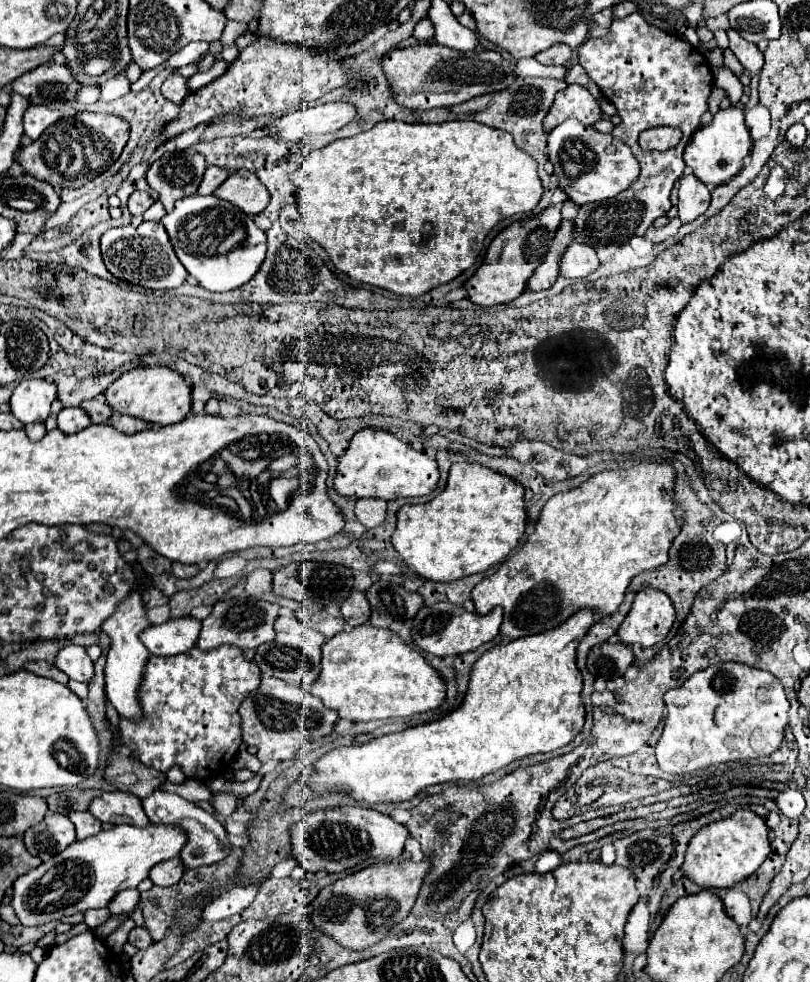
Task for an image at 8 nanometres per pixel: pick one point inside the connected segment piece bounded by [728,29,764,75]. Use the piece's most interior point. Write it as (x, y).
(748, 54)

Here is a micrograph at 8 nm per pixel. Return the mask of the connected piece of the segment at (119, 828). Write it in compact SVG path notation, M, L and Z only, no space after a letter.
M116 825L110 831L92 835L90 839L74 841L62 853L16 879L10 905L14 907L22 927L36 927L60 921L62 917L78 911L84 913L88 909L106 907L120 891L138 887L156 863L178 857L184 843L186 835L178 827Z

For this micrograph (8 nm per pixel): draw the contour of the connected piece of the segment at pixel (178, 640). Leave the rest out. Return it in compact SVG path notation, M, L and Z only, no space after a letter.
M180 617L162 625L150 625L140 635L140 641L152 655L180 655L196 647L198 635L200 621L192 617Z

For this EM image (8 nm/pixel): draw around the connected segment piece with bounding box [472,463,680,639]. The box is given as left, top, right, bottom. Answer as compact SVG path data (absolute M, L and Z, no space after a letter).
M638 463L630 469L596 473L580 487L548 499L526 543L516 549L494 575L474 587L472 601L476 613L486 615L492 607L500 605L504 609L500 627L500 635L504 639L520 639L542 633L564 623L580 609L592 609L602 617L616 613L632 577L642 571L662 567L668 559L672 539L680 533L680 525L674 517L676 503L672 499L674 473L676 471L670 463Z

